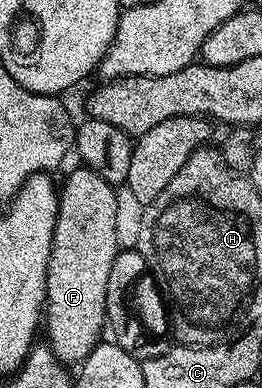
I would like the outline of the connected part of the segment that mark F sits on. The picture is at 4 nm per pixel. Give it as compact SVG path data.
M78 168L68 176L64 182L61 182L59 190L59 215L57 216L57 224L53 232L53 248L49 252L49 264L47 265L47 301L45 303L45 330L47 326L46 345L51 347L51 351L55 353L55 359L64 364L81 364L89 356L89 352L93 352L93 348L98 346L101 341L101 335L104 333L105 323L107 321L107 313L105 312L105 292L109 292L109 272L113 268L113 260L121 249L119 243L119 198L115 195L116 187L112 183L105 181L97 172L86 168Z

